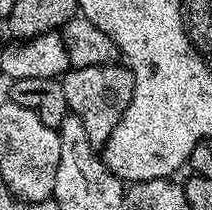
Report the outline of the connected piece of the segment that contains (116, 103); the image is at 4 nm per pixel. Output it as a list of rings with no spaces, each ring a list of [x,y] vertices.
[[[123,64],[72,68],[62,75],[61,81],[65,88],[68,111],[81,116],[81,124],[84,125],[89,140],[94,146],[101,148],[107,143],[109,136],[113,136],[113,128],[117,128],[125,108],[129,108],[133,100],[133,72]]]

